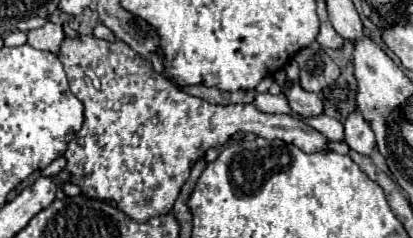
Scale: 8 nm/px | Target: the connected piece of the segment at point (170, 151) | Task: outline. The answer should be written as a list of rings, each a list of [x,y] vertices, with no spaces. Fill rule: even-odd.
[[[64,38],[58,58],[64,64],[72,94],[84,104],[84,126],[64,154],[68,180],[90,198],[114,200],[134,222],[168,214],[196,160],[208,148],[220,148],[236,132],[252,132],[266,140],[278,138],[304,152],[324,150],[328,142],[320,132],[290,114],[264,114],[254,104],[216,106],[190,96],[158,74],[148,60],[122,40]],[[86,70],[98,76],[100,88]],[[156,184],[160,184],[160,190],[154,190]],[[144,198],[150,198],[156,206],[142,206]]]

